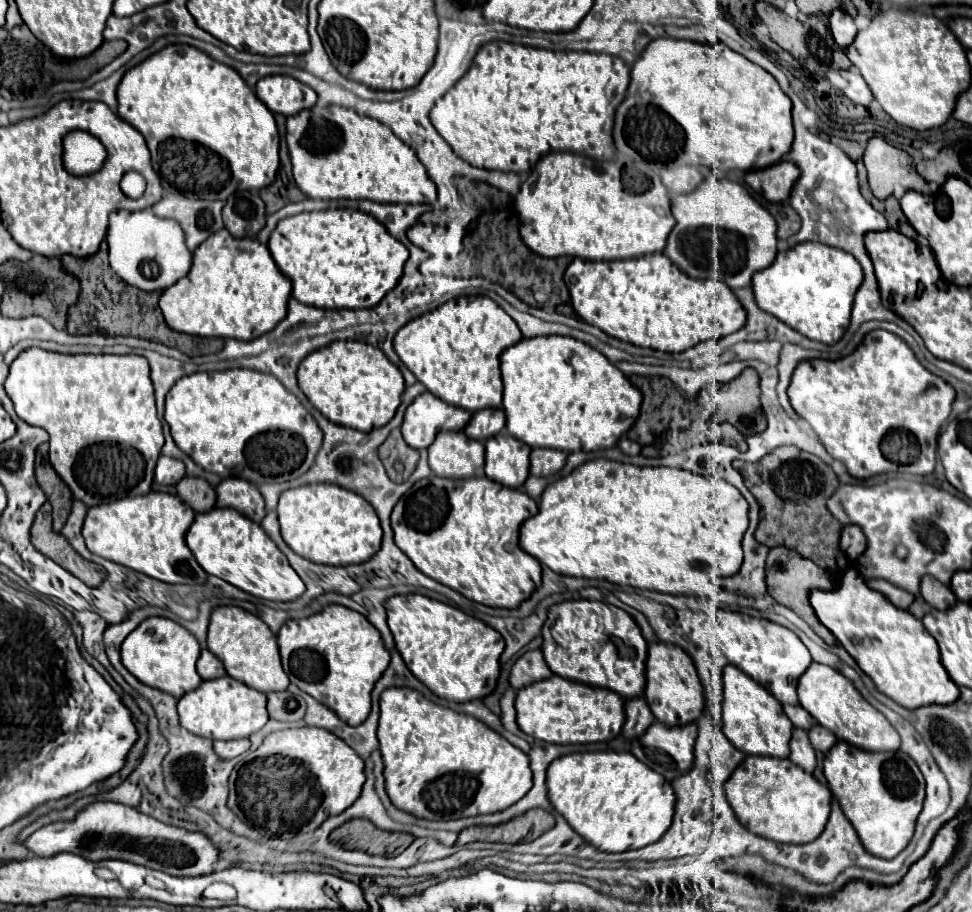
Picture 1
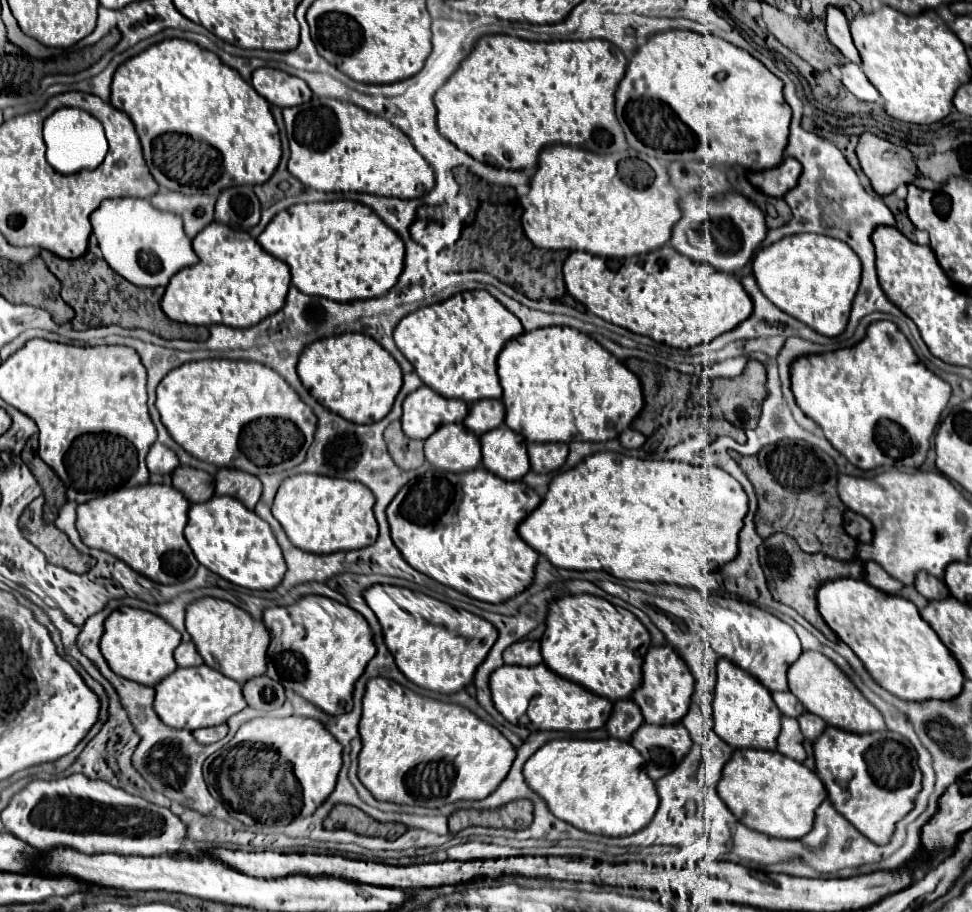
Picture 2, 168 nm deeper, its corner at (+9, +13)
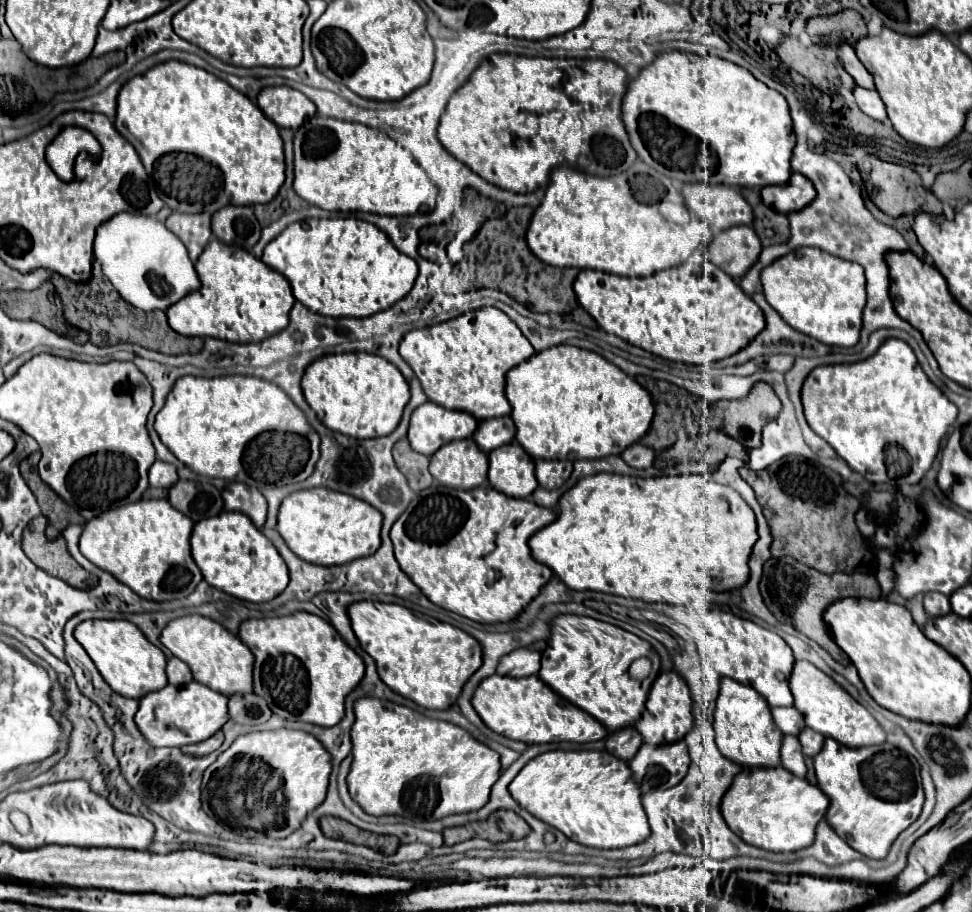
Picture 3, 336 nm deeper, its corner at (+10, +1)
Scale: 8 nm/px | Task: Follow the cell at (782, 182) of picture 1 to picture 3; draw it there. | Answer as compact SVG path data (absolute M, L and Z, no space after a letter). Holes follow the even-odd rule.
M792 173L786 185L774 185L762 189L762 201L784 215L804 209L814 201L814 197L816 197L814 185L800 173Z

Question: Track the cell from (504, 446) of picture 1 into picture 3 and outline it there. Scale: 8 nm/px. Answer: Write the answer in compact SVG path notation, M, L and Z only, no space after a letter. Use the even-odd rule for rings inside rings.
M510 443L508 447L500 447L500 451L492 451L488 455L490 485L508 495L526 499L538 487L534 475L534 459L520 447L520 443Z

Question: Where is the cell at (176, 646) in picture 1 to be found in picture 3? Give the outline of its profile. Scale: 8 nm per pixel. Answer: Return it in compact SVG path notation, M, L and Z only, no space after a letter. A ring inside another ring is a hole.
M82 621L74 629L74 639L84 647L104 681L118 693L130 699L142 699L144 695L158 691L160 687L166 687L166 657L164 653L148 643L138 627L132 627L128 621Z

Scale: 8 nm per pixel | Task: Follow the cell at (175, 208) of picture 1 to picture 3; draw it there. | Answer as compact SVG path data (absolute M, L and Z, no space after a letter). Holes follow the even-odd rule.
M172 213L166 219L166 227L186 245L190 259L196 261L198 255L204 251L206 243L212 237L210 231L210 215L180 215L180 213Z

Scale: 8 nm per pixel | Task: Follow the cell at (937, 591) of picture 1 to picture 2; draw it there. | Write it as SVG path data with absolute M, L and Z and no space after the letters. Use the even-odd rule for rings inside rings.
M919 571L915 575L915 589L929 601L933 599L945 599L949 595L949 589L945 587L945 583L933 575L929 575L927 571Z

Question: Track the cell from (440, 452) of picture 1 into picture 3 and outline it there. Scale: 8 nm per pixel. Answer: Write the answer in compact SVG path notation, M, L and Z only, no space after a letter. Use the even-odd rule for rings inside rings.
M460 439L460 443L448 443L448 447L440 447L440 451L432 455L430 473L446 487L470 491L480 487L488 479L488 455L480 451L474 439Z

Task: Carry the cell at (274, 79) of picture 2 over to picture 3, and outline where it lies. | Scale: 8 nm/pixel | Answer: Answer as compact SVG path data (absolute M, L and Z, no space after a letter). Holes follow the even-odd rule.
M266 87L258 95L258 107L278 127L298 129L306 119L316 115L316 105L292 87Z

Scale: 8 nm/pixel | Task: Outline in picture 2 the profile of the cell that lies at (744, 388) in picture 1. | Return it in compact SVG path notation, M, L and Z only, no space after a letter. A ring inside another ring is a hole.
M749 359L747 367L741 375L731 379L715 379L713 385L713 405L709 403L709 409L713 413L719 413L723 419L727 419L731 425L739 429L753 429L757 427L757 421L761 417L761 403L765 399L765 367L757 359Z

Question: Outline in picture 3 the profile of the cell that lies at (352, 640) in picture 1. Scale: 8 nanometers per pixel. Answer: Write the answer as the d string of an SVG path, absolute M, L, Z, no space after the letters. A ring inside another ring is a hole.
M312 613L246 619L240 623L238 637L254 655L254 693L266 699L274 715L284 721L298 717L320 727L340 723L344 699L364 677L364 663L328 621Z

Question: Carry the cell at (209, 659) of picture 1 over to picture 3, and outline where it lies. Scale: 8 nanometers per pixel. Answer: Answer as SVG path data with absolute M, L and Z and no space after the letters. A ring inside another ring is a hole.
M168 659L168 665L166 665L166 677L168 677L168 683L170 685L186 685L192 681L192 673L188 671L188 667L180 661L180 659Z

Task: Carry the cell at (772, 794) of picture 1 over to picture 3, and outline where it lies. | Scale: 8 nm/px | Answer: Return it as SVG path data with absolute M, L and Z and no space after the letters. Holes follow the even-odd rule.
M746 767L732 781L720 809L728 827L748 845L774 853L788 853L814 843L814 829L826 815L828 797L816 785L794 777L784 767Z

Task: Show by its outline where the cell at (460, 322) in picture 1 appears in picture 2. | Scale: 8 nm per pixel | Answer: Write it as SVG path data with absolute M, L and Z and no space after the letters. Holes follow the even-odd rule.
M477 289L455 293L441 303L433 303L405 315L397 323L393 339L425 385L435 389L439 395L473 403L477 399L501 397L503 389L499 385L495 361L505 341L521 333L521 321L489 291Z

